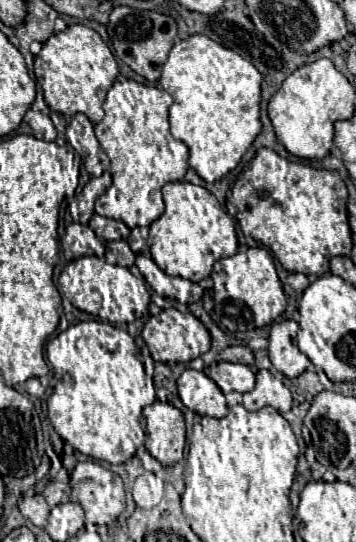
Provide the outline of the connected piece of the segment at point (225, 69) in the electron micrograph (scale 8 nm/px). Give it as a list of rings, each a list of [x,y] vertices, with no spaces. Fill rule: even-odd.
[[[194,34],[186,40],[180,40],[170,50],[160,76],[160,86],[174,98],[174,104],[170,106],[170,134],[188,146],[190,166],[204,182],[208,184],[218,182],[230,170],[234,170],[242,160],[242,156],[246,154],[246,150],[252,146],[258,132],[262,130],[260,84],[262,74],[248,60],[220,46],[218,42],[210,40],[204,34]]]

